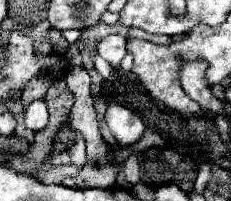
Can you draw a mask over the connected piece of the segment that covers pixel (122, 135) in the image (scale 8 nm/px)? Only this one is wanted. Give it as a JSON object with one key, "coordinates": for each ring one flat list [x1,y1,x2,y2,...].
{"coordinates":[[109,105,107,113,105,113,105,123,109,125,111,133,115,135,115,139,119,141,121,147,133,145,137,139,141,139,145,125,141,121,139,115,135,115,131,109,123,107,123,105]]}

